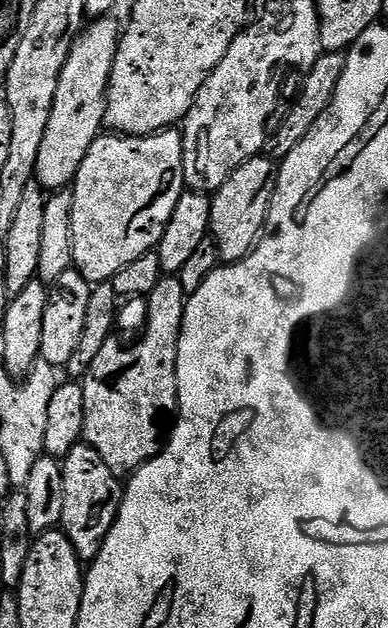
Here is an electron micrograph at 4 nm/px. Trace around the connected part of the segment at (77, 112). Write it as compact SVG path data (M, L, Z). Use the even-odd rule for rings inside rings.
M105 16L85 25L77 34L70 56L62 68L54 108L50 112L50 124L46 124L46 136L42 136L42 148L38 148L35 181L39 182L45 191L55 192L71 187L76 181L78 168L82 168L82 160L86 160L86 152L90 152L90 144L94 144L94 140L102 133L104 109L108 103L108 81L116 59L116 49L120 47L122 30L121 23L116 23L114 19L115 17Z

